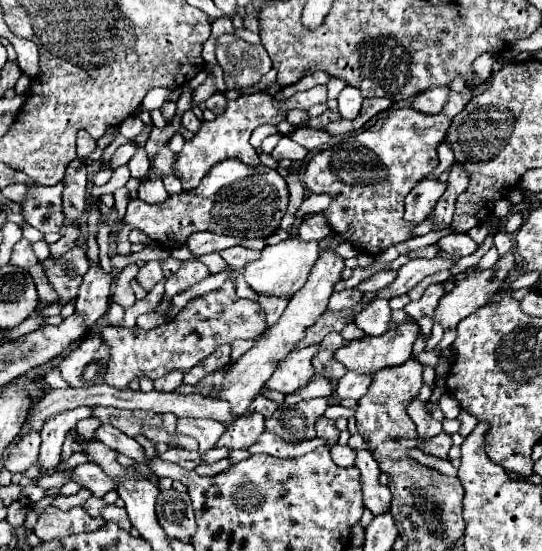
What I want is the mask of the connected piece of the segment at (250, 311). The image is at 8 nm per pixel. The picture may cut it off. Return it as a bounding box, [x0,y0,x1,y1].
[101,280,267,388]

